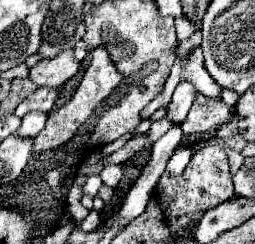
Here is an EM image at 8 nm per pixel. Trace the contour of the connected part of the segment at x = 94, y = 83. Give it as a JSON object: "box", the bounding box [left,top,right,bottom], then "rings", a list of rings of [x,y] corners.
{"box":[34,48,124,152],"rings":[[[104,48],[92,50],[92,52],[90,52],[90,60],[92,60],[92,62],[90,62],[90,66],[86,68],[86,74],[84,74],[84,78],[82,78],[82,82],[80,82],[76,94],[74,94],[62,108],[50,112],[48,122],[46,122],[46,128],[34,138],[34,152],[52,150],[52,148],[62,146],[62,144],[66,144],[68,140],[72,140],[72,138],[76,136],[78,128],[92,116],[92,112],[94,112],[112,92],[116,92],[116,90],[122,86],[124,76],[116,70],[116,66],[114,66],[110,54],[108,54]]]}

